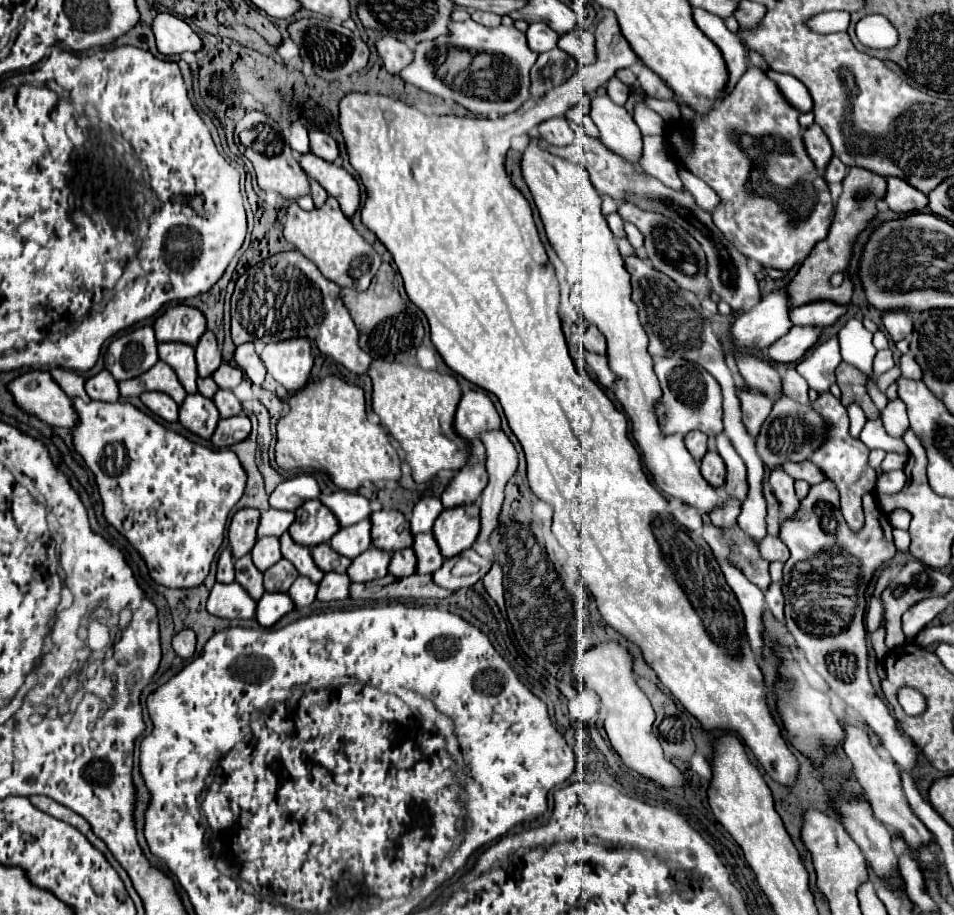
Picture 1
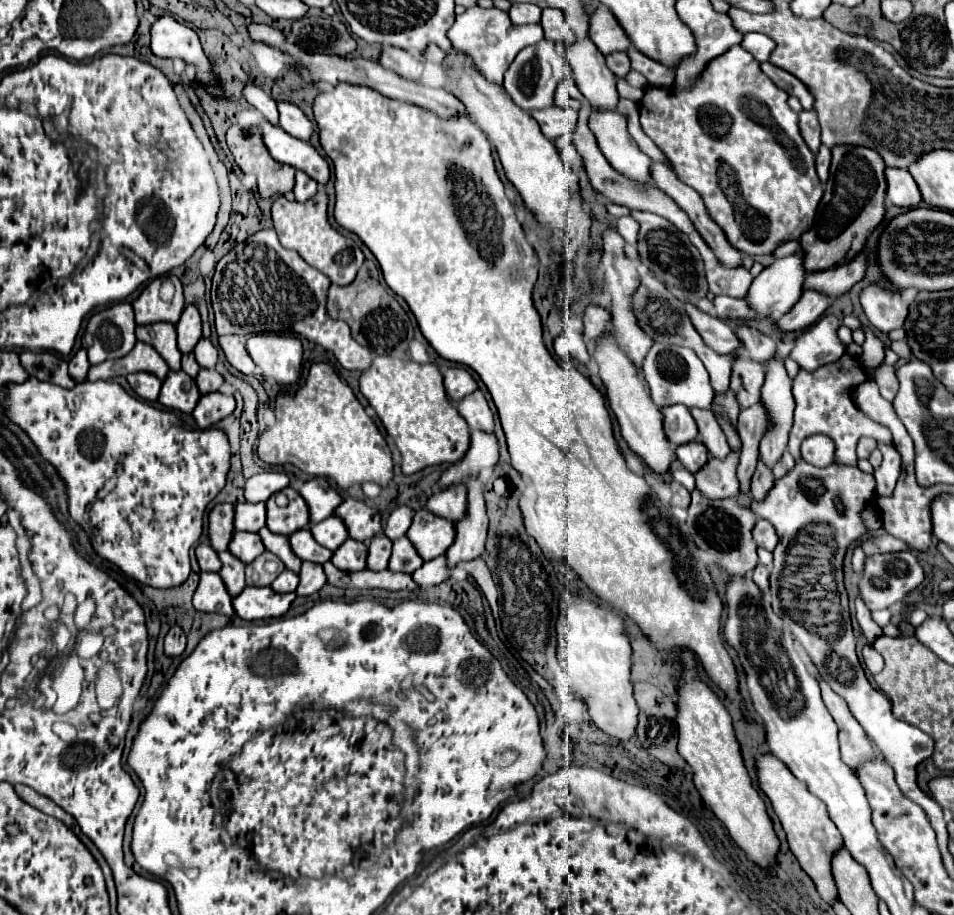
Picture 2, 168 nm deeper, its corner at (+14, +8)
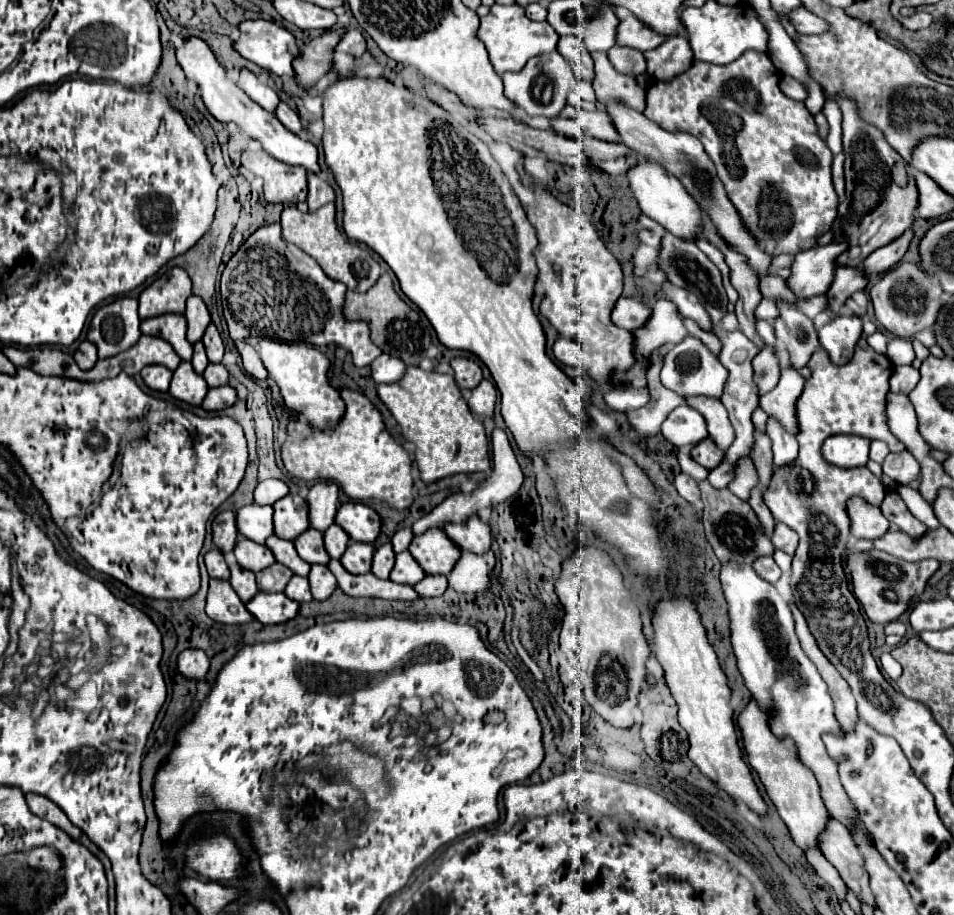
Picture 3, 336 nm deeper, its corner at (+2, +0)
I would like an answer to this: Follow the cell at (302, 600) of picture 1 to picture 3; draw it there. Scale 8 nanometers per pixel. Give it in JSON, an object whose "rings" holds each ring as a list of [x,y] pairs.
{"rings":[[[292,575],[290,583],[286,585],[284,593],[298,601],[298,603],[304,603],[304,601],[312,601],[312,593],[310,593],[310,585],[308,585],[308,579],[306,577],[300,577],[300,575]]]}

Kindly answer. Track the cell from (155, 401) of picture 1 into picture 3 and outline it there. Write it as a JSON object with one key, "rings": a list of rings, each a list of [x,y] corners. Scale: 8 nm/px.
{"rings":[[[146,365],[142,369],[142,379],[150,389],[168,391],[168,385],[170,385],[170,379],[172,379],[172,371],[166,369],[164,365]]]}

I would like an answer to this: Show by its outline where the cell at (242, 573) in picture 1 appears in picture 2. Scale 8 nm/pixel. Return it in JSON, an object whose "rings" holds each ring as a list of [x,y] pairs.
{"rings":[[[222,551],[218,557],[222,561],[220,577],[224,579],[228,593],[232,597],[240,595],[240,591],[246,587],[246,583],[244,583],[244,563],[238,557],[234,557],[230,551]]]}

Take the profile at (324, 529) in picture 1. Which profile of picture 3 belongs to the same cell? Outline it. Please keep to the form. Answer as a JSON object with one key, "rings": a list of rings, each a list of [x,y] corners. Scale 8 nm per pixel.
{"rings":[[[286,495],[278,499],[272,507],[274,535],[278,535],[280,539],[294,541],[300,533],[304,533],[310,527],[308,505],[302,497]]]}

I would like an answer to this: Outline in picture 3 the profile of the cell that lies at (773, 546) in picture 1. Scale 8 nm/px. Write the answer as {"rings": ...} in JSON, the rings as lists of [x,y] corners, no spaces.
{"rings":[[[776,523],[774,535],[772,535],[772,543],[776,549],[782,549],[788,555],[794,555],[796,545],[798,545],[798,533],[788,529],[784,523]]]}

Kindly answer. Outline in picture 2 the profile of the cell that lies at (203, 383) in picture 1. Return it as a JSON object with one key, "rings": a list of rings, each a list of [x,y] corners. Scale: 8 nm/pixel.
{"rings":[[[192,353],[182,357],[182,371],[184,371],[184,373],[188,373],[190,377],[196,377],[196,373],[200,371],[200,365],[196,363],[196,359],[194,359],[194,355],[192,355]]]}

